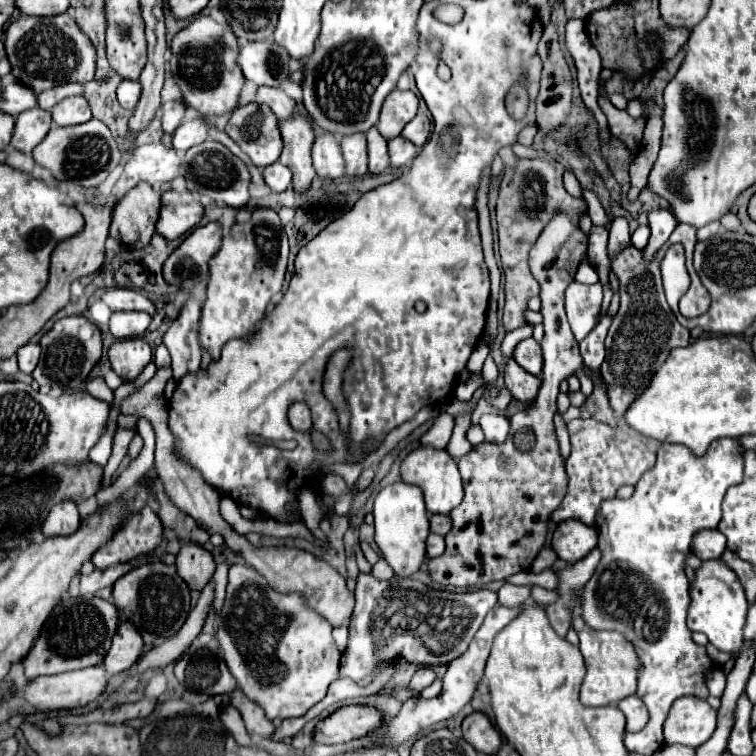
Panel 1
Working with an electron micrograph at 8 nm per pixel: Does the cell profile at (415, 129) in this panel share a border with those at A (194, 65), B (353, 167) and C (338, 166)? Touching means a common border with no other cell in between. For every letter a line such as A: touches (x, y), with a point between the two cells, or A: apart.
A: apart
B: apart
C: apart

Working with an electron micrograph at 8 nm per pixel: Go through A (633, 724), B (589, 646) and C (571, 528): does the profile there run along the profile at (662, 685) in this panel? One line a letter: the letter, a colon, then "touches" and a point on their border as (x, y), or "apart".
A: touches (647, 711)
B: touches (624, 638)
C: touches (597, 535)

